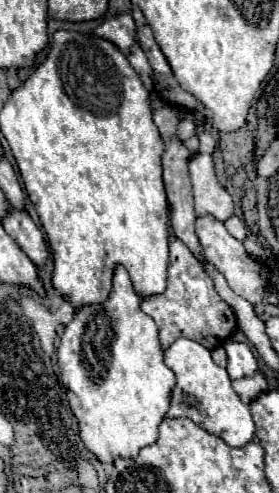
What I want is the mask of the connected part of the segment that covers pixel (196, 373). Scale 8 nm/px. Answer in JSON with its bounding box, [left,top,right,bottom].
[164,337,254,447]

